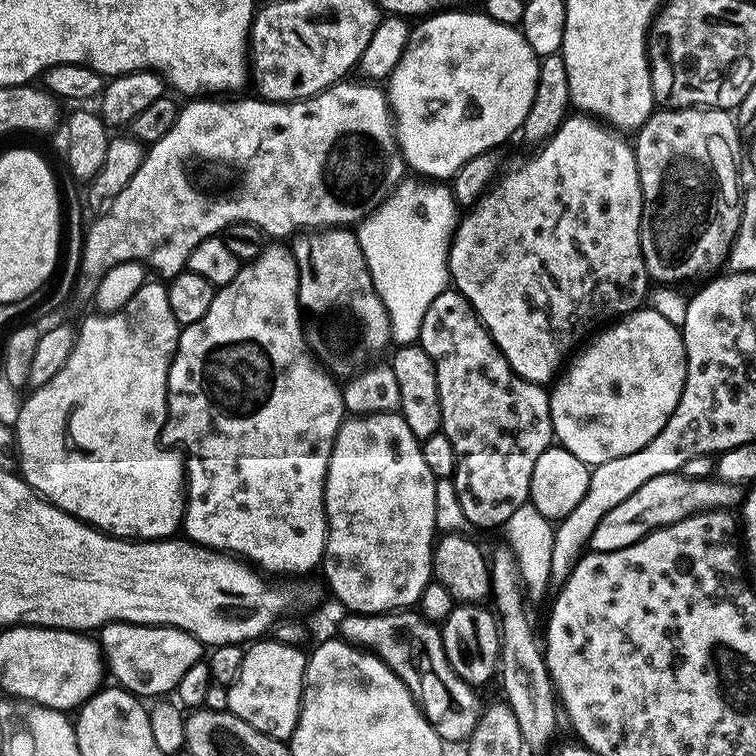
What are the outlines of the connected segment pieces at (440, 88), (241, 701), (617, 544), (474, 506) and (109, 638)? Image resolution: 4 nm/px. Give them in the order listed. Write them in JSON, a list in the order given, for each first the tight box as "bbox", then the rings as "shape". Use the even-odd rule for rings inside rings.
[{"bbox":[386,10,541,182],"shape":[[[477,10],[477,12],[460,11],[438,12],[435,16],[421,19],[417,23],[420,25],[417,28],[415,25],[409,31],[408,44],[404,47],[402,58],[398,62],[398,66],[394,66],[392,75],[386,81],[386,101],[390,109],[390,116],[394,121],[394,137],[398,145],[399,155],[407,167],[409,164],[414,171],[421,172],[421,174],[416,174],[424,178],[431,178],[436,182],[451,181],[455,177],[456,171],[462,166],[466,166],[466,162],[470,162],[470,158],[474,158],[478,154],[489,150],[499,149],[501,147],[499,144],[506,143],[515,132],[517,135],[524,127],[526,114],[530,114],[530,106],[534,102],[534,94],[538,86],[538,70],[540,69],[541,57],[537,56],[534,50],[530,50],[530,42],[526,42],[526,38],[519,27],[503,24],[502,22],[494,22],[480,10]]]},{"bbox":[227,638,305,741],"shape":[[[275,638],[261,639],[249,648],[240,659],[240,668],[236,672],[235,679],[227,685],[227,711],[242,718],[242,722],[250,722],[250,726],[254,726],[254,730],[262,730],[276,740],[291,741],[292,731],[296,729],[296,723],[300,717],[300,702],[304,698],[305,653],[300,653],[302,651],[299,647],[284,645]]]},{"bbox":[587,472,741,552],"shape":[[[671,472],[650,478],[646,486],[638,486],[626,502],[618,502],[614,510],[610,510],[598,522],[594,534],[588,539],[587,547],[594,552],[613,552],[626,546],[636,544],[643,536],[648,536],[656,528],[665,528],[674,522],[682,522],[691,516],[699,516],[705,512],[732,510],[741,503],[741,485],[731,484],[726,480],[691,480],[680,472]]]},{"bbox":[419,290,553,528],"shape":[[[449,290],[438,294],[434,302],[430,302],[430,310],[426,310],[426,318],[422,318],[420,327],[419,347],[430,354],[430,358],[436,367],[436,377],[438,378],[438,394],[440,395],[440,426],[446,438],[450,438],[450,446],[454,446],[459,471],[464,472],[464,480],[468,483],[468,492],[476,500],[461,499],[461,508],[469,525],[473,524],[478,528],[496,528],[504,526],[509,516],[514,514],[521,504],[521,501],[528,495],[530,486],[530,474],[534,474],[534,462],[538,462],[538,454],[542,454],[553,443],[552,419],[550,418],[550,402],[548,401],[550,392],[543,384],[536,384],[533,380],[524,380],[516,373],[511,365],[508,364],[506,357],[500,353],[500,347],[494,342],[494,338],[488,332],[488,328],[477,316],[472,303],[462,295],[461,292]]]},{"bbox":[98,624,202,698],"shape":[[[106,624],[99,629],[98,642],[111,675],[112,672],[116,675],[115,683],[127,689],[131,689],[132,684],[140,683],[144,687],[145,697],[158,698],[171,693],[178,686],[182,674],[202,660],[200,641],[181,628],[151,624]]]}]

